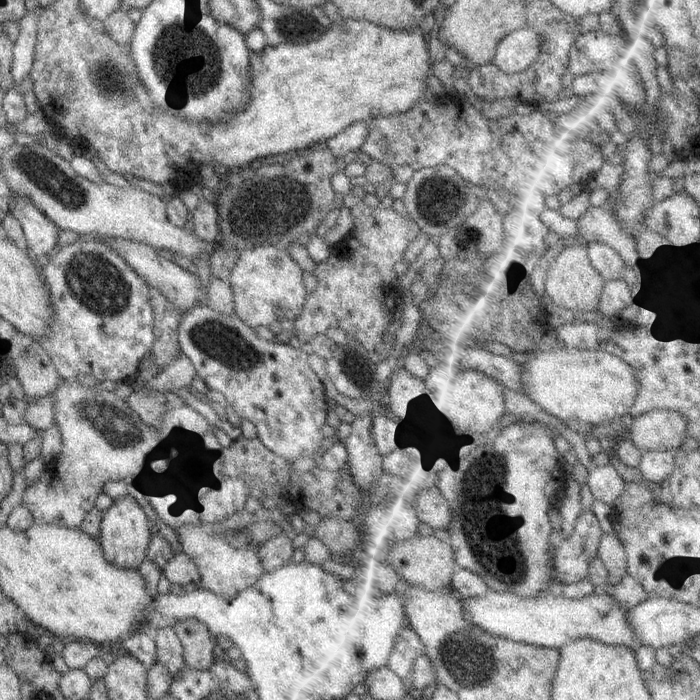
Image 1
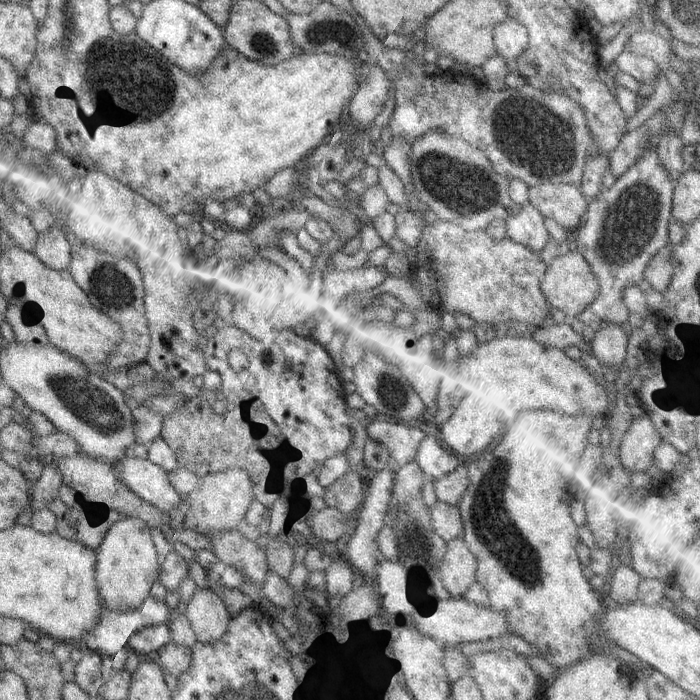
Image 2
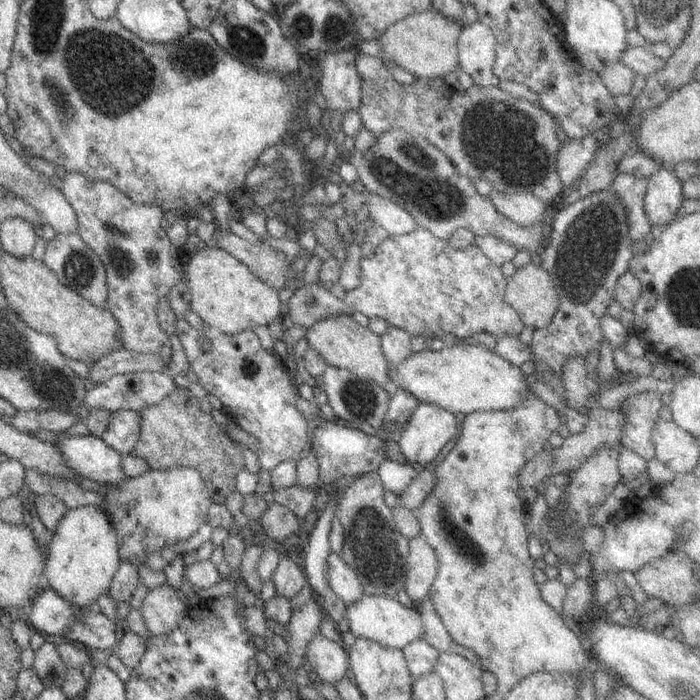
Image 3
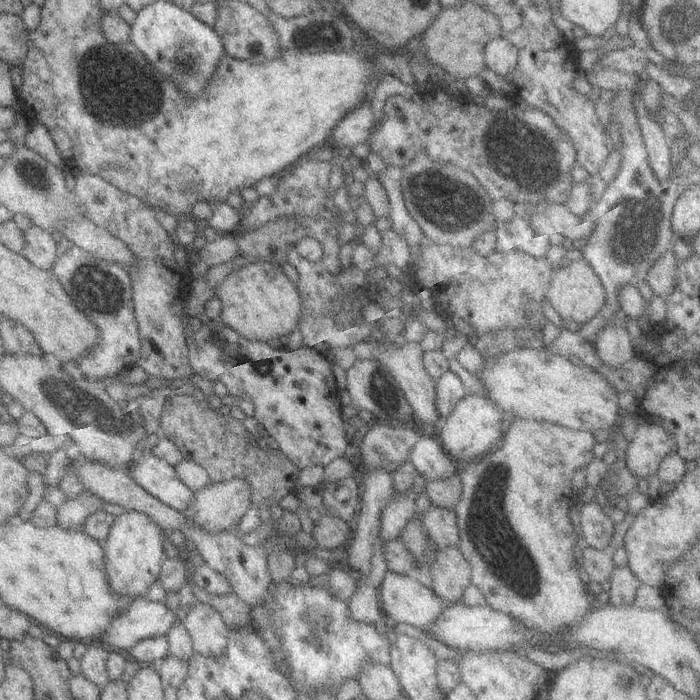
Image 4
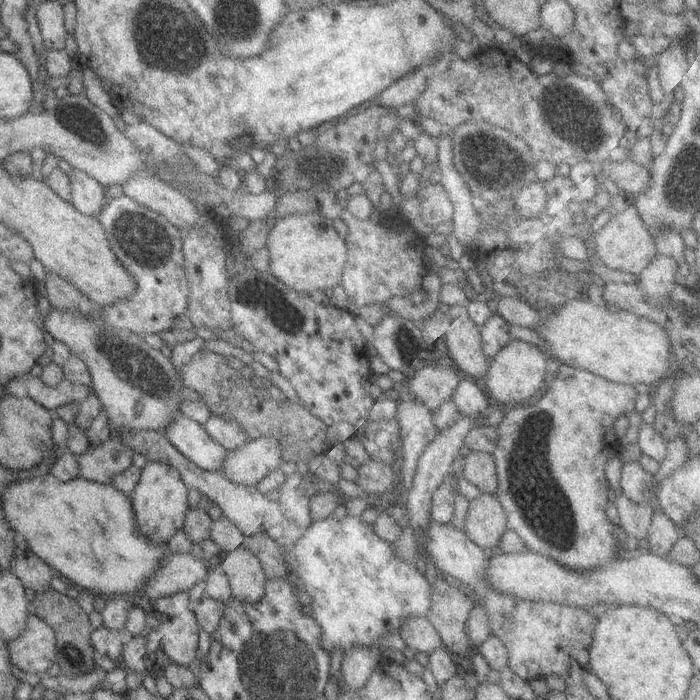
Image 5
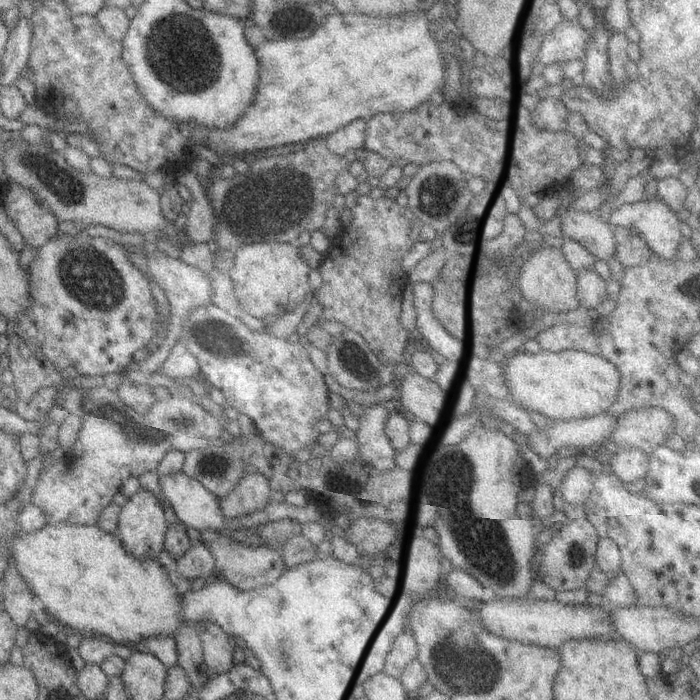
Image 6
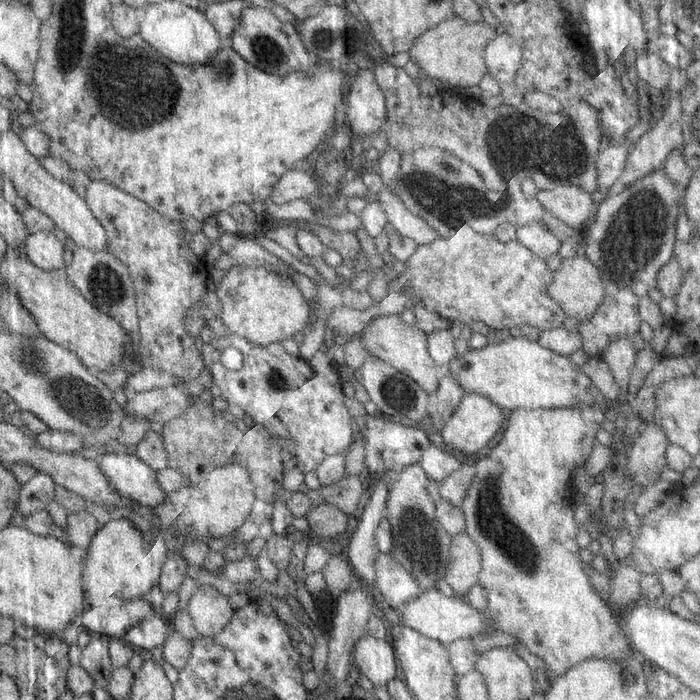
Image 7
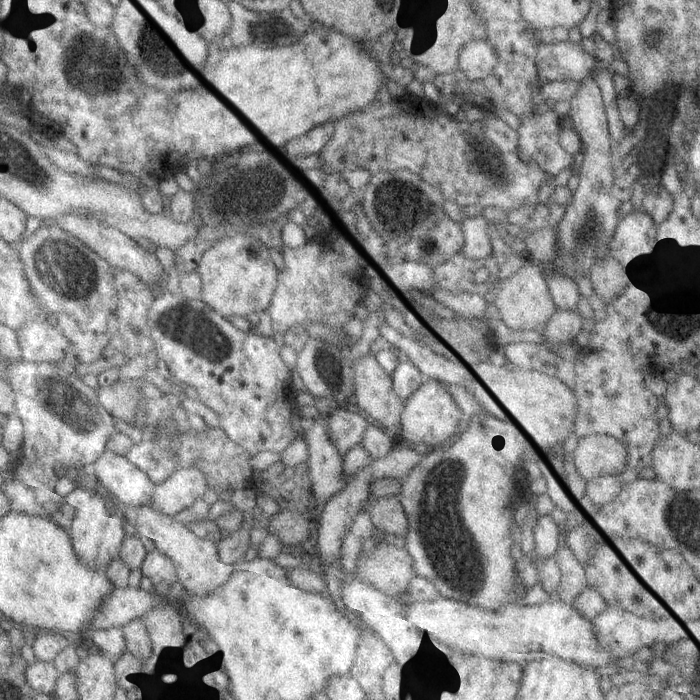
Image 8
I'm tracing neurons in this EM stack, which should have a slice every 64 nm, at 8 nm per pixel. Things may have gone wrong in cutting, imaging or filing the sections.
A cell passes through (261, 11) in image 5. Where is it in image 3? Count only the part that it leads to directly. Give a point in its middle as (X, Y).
(151, 14)

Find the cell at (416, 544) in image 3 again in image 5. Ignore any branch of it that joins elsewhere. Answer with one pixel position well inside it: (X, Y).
(487, 524)

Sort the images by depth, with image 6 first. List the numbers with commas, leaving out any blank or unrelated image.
6, 1, 8, 5, 4, 2, 7, 3

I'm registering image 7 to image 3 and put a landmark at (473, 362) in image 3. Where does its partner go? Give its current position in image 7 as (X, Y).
(519, 357)

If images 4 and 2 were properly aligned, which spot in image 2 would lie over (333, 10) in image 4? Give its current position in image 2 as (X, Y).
(338, 6)

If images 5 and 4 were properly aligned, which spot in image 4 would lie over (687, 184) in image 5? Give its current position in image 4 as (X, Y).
(637, 230)

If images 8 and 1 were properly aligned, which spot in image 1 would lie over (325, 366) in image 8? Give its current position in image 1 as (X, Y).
(359, 374)

